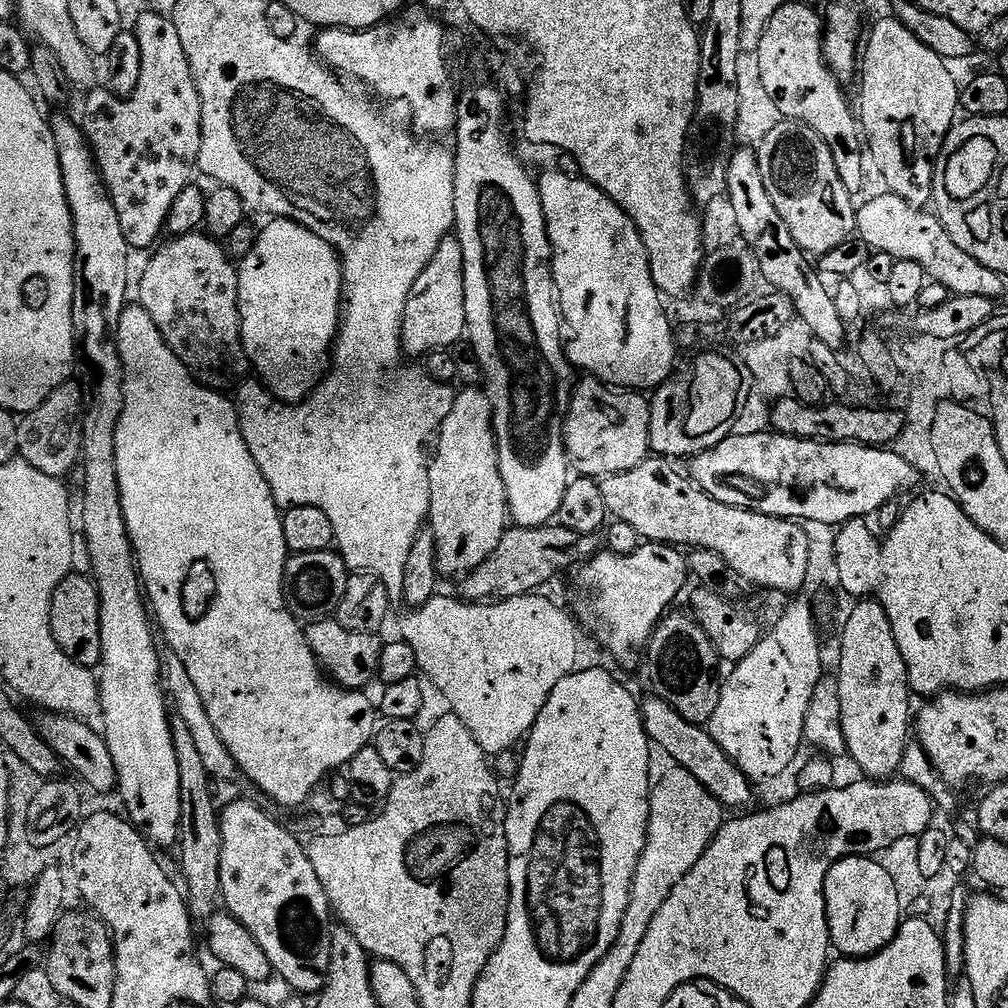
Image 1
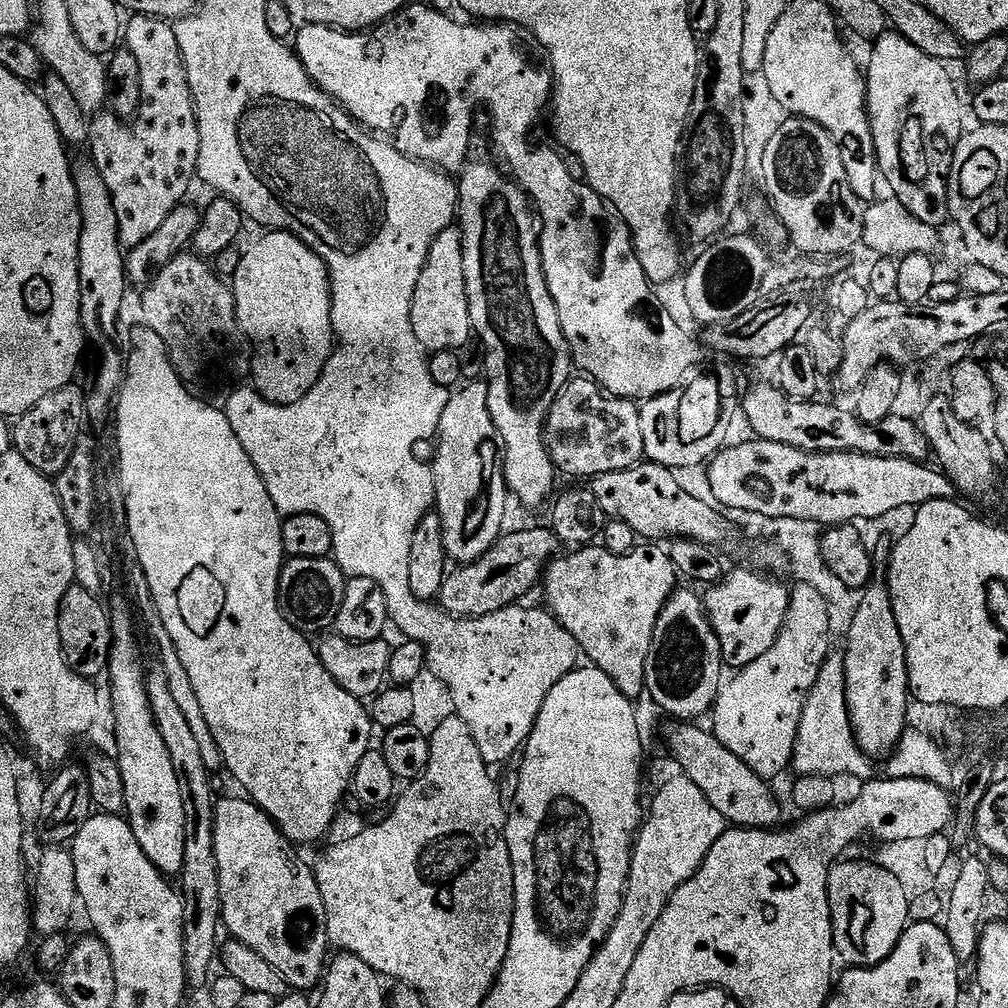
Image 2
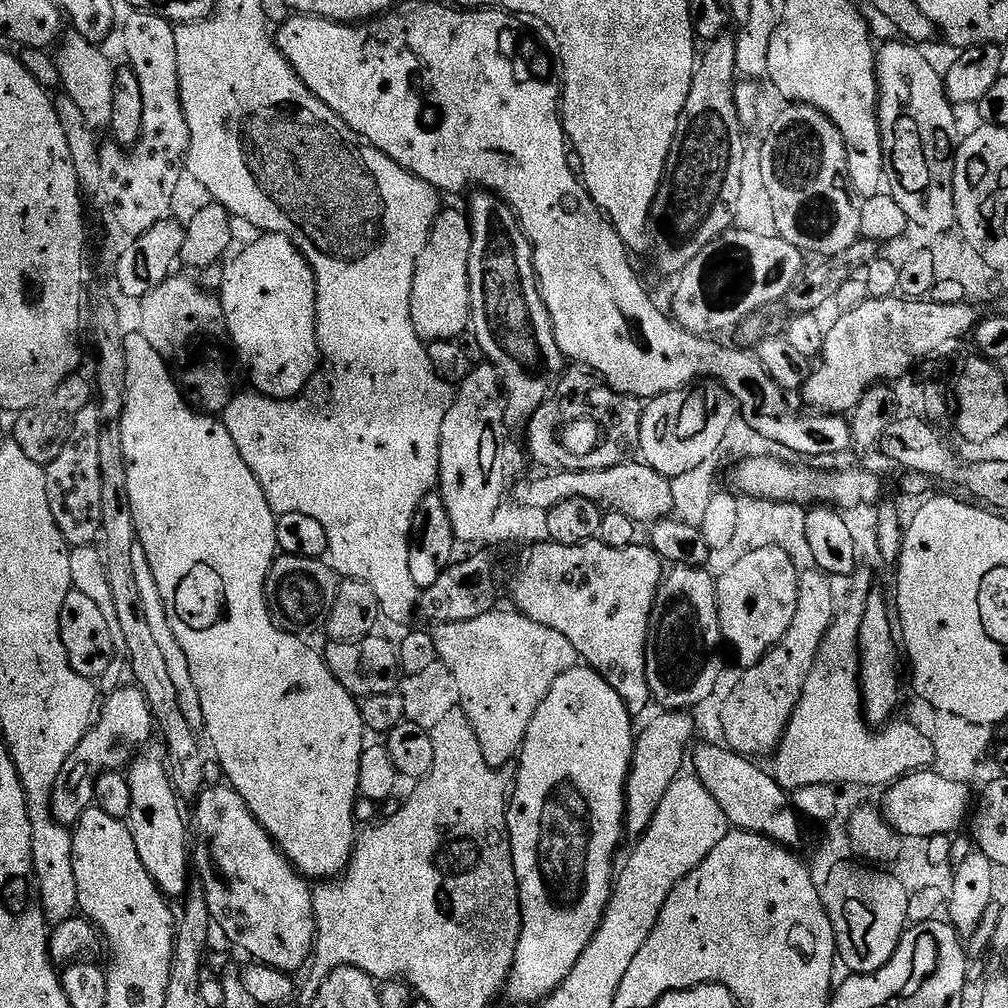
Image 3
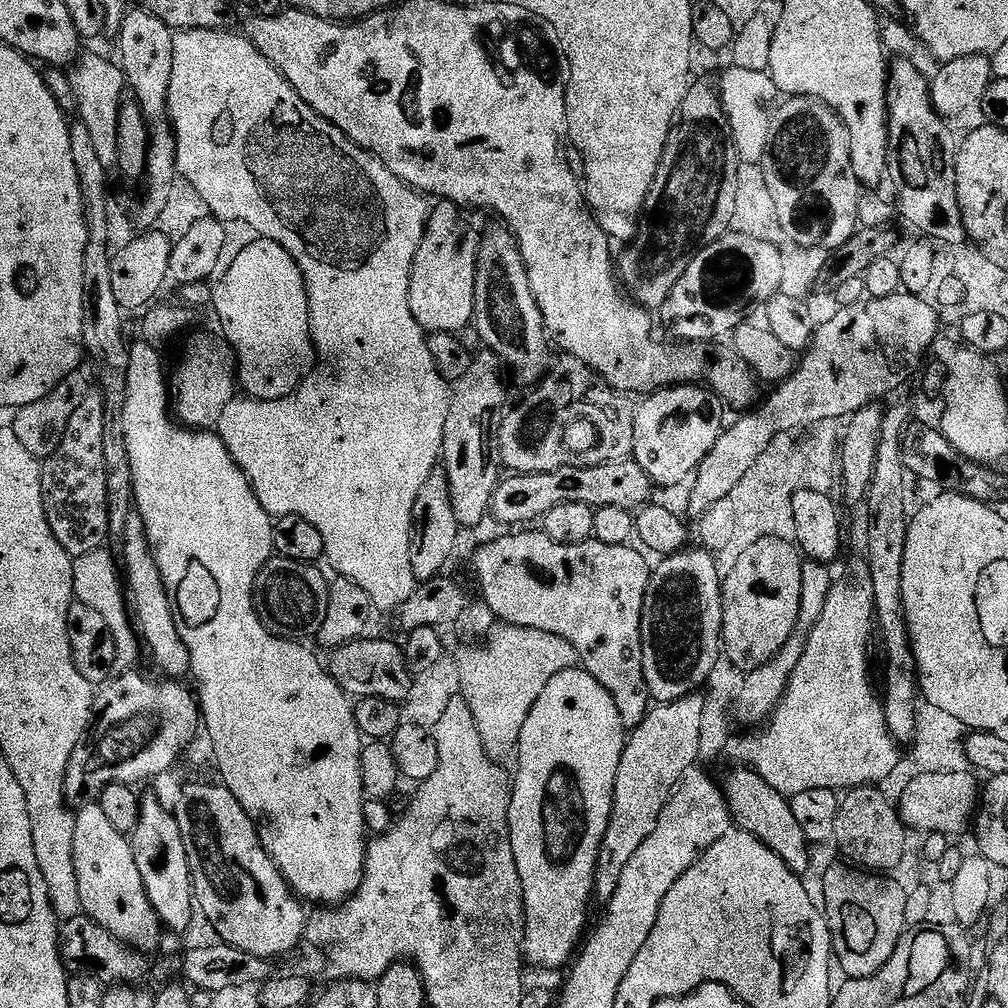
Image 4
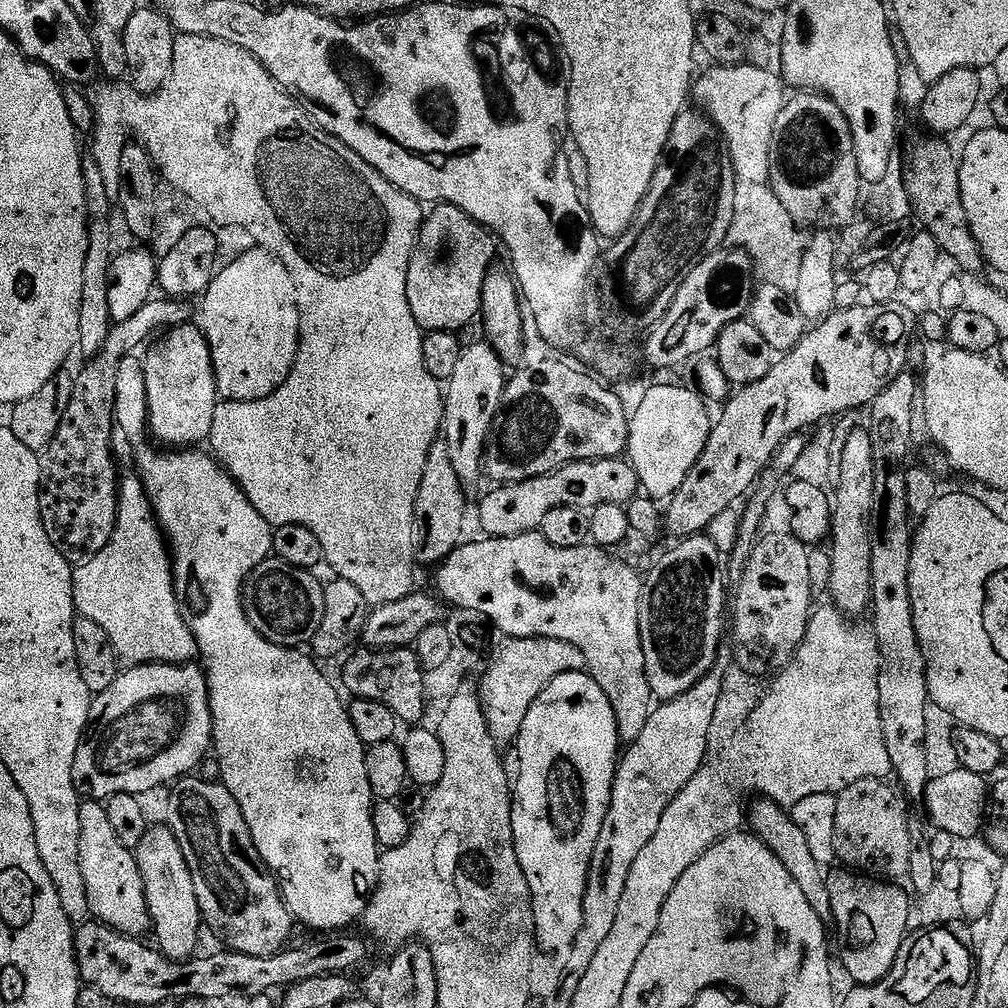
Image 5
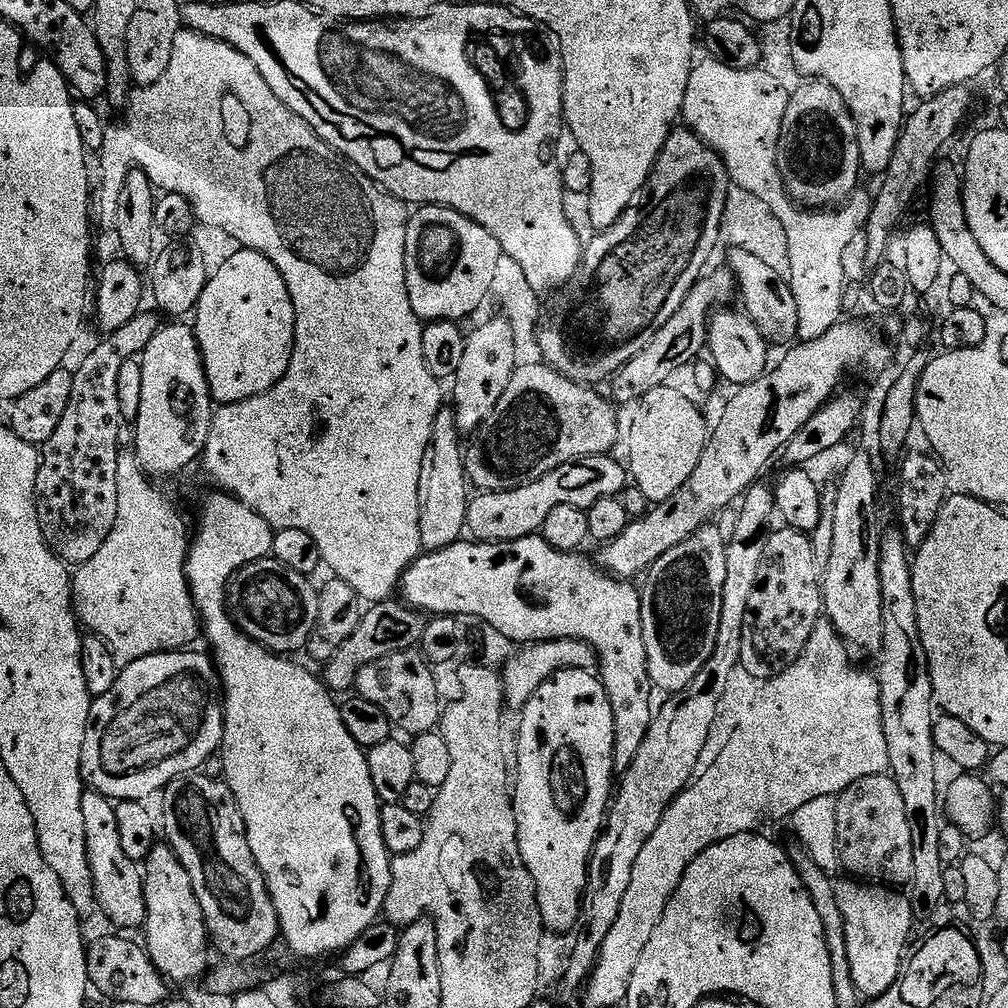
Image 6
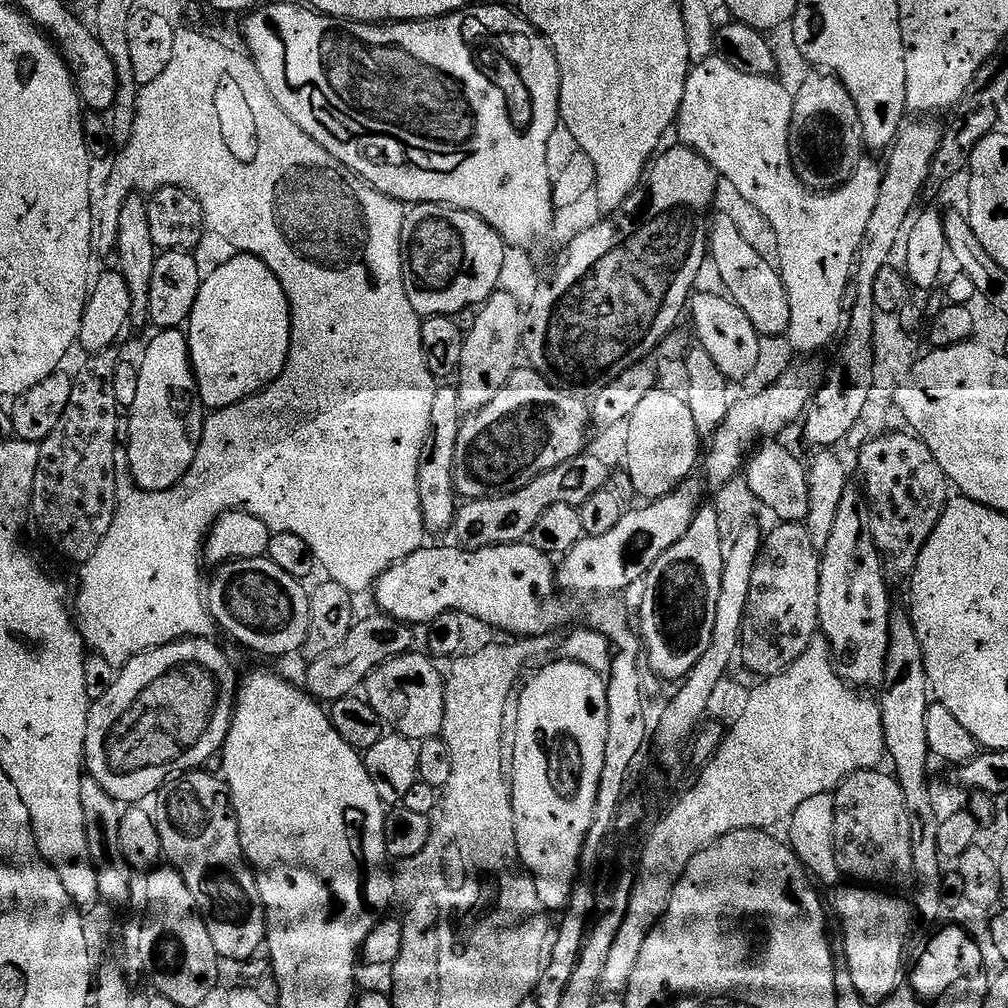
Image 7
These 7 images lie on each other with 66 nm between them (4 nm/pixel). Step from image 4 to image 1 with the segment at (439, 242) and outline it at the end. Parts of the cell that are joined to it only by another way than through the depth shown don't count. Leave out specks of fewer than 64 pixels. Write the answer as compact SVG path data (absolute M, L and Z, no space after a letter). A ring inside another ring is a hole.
M446 238L438 246L438 250L422 270L418 282L414 282L412 296L406 302L404 321L402 322L402 334L400 335L402 347L409 357L427 357L437 350L451 349L451 344L456 344L466 336L466 306L464 305L464 259L460 243L454 238Z

